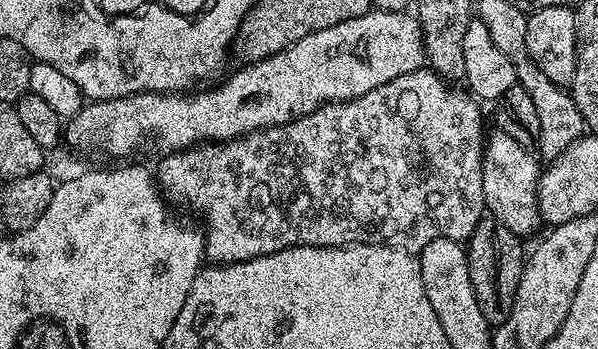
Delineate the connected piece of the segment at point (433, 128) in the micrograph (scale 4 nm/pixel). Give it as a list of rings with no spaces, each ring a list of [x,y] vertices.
[[[430,69],[411,71],[397,77],[369,93],[346,103],[324,103],[317,110],[280,127],[267,127],[263,131],[254,131],[252,135],[242,135],[240,139],[229,139],[217,143],[201,143],[186,151],[168,154],[167,159],[157,167],[157,183],[162,194],[172,204],[180,203],[191,211],[203,215],[205,226],[205,255],[212,264],[248,263],[251,259],[260,259],[262,255],[276,255],[290,247],[349,247],[352,243],[380,243],[382,247],[395,247],[399,251],[418,253],[434,239],[470,240],[471,234],[479,226],[485,215],[483,201],[483,148],[485,130],[483,115],[476,96],[466,90],[458,91],[458,86],[441,78]]]

